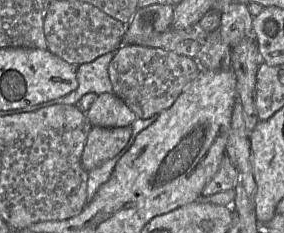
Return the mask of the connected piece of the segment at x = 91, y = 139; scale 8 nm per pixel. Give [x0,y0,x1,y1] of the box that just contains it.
[81,126,131,172]

